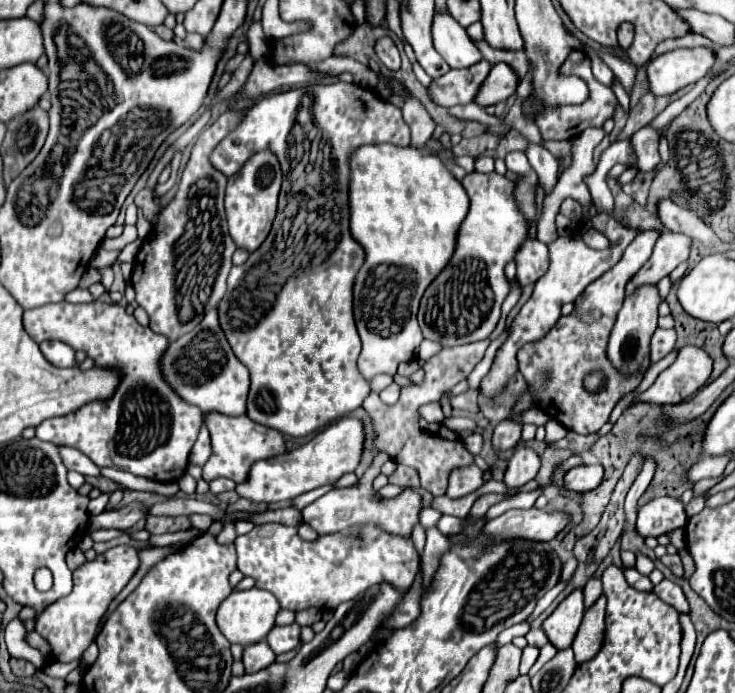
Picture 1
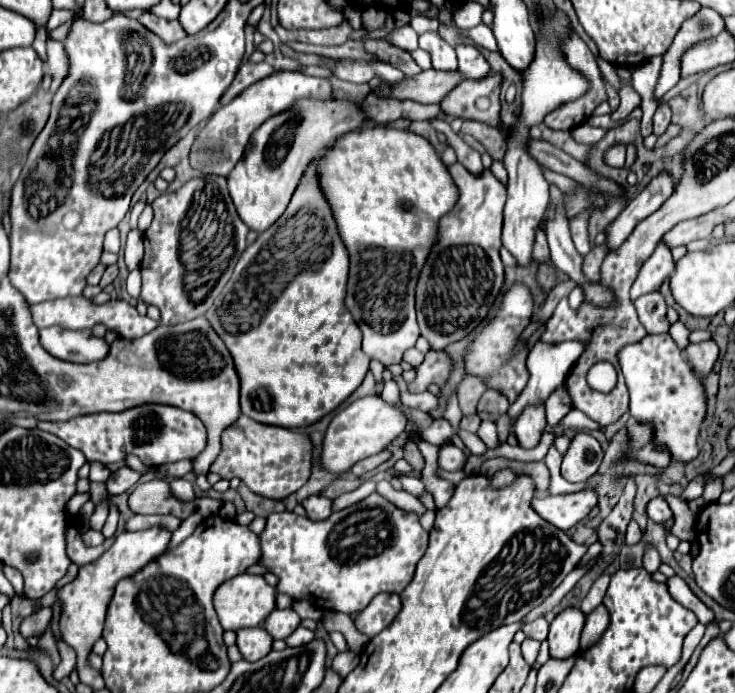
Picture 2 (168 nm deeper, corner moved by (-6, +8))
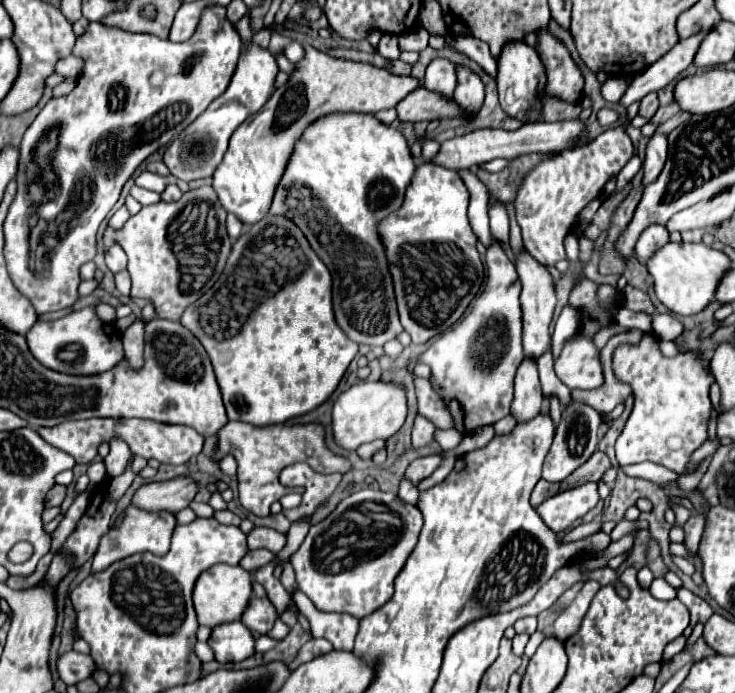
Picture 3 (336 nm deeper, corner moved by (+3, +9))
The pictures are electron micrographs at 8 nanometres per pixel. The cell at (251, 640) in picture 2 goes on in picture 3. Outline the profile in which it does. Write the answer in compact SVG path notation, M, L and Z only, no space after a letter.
M239 620L225 622L223 626L215 626L211 630L207 644L211 646L215 660L219 664L241 662L255 654L255 650L253 650L255 640L253 640L251 632Z

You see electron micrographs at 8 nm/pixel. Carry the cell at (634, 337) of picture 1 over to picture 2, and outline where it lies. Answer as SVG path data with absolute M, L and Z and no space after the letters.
M658 243L654 255L642 265L638 279L634 281L634 285L630 289L630 299L636 301L638 297L642 297L646 293L660 291L662 283L672 275L672 269L674 269L672 253L668 251L668 247L664 247L664 243Z

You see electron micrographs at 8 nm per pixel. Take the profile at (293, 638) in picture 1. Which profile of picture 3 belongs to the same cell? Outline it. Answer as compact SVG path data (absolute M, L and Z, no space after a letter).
M251 596L241 618L241 622L251 632L259 632L259 634L267 634L273 628L275 620L277 620L277 612L273 604L267 598L257 598L257 596Z

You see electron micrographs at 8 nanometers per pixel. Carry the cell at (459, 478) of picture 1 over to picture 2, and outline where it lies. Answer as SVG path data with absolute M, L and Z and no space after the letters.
M446 445L440 449L440 467L444 471L462 471L466 465L466 453L454 445Z

